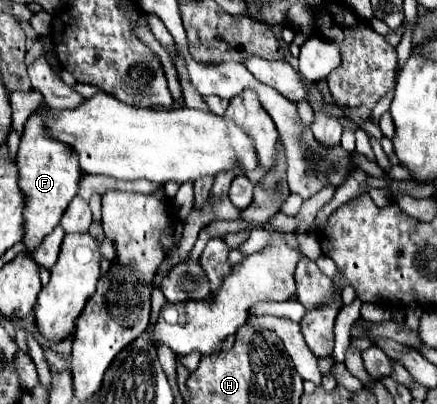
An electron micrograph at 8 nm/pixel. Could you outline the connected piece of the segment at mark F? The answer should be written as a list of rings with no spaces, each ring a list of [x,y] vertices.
[[[33,113],[27,123],[21,137],[21,145],[17,151],[17,185],[23,193],[23,245],[27,253],[31,255],[43,241],[45,235],[49,235],[57,225],[61,215],[65,213],[71,199],[77,195],[77,183],[79,175],[79,161],[75,151],[67,147],[65,143],[55,143],[55,139],[47,139],[43,135],[43,115]]]

